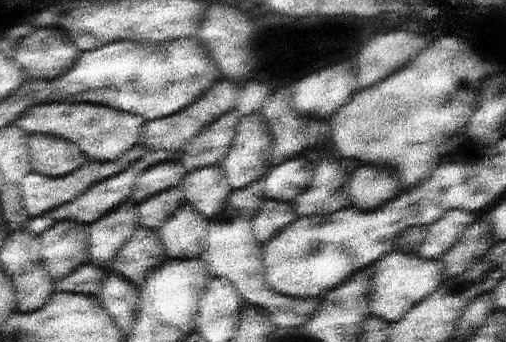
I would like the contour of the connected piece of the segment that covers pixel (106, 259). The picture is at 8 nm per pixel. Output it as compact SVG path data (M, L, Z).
M131 198L92 224L91 257L95 265L107 270L114 269L115 248L119 250L132 241L136 230L142 226L139 206L141 203Z

